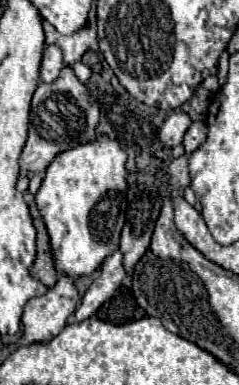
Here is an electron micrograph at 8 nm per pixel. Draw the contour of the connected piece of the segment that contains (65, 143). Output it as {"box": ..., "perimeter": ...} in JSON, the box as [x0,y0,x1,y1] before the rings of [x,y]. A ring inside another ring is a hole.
{"box":[20,66,100,174],"perimeter":[[[64,66],[54,82],[40,82],[30,110],[28,142],[20,156],[20,168],[44,174],[54,156],[74,146],[96,140],[96,126],[100,122],[100,106],[88,94],[88,88],[74,76],[72,66]]]}

